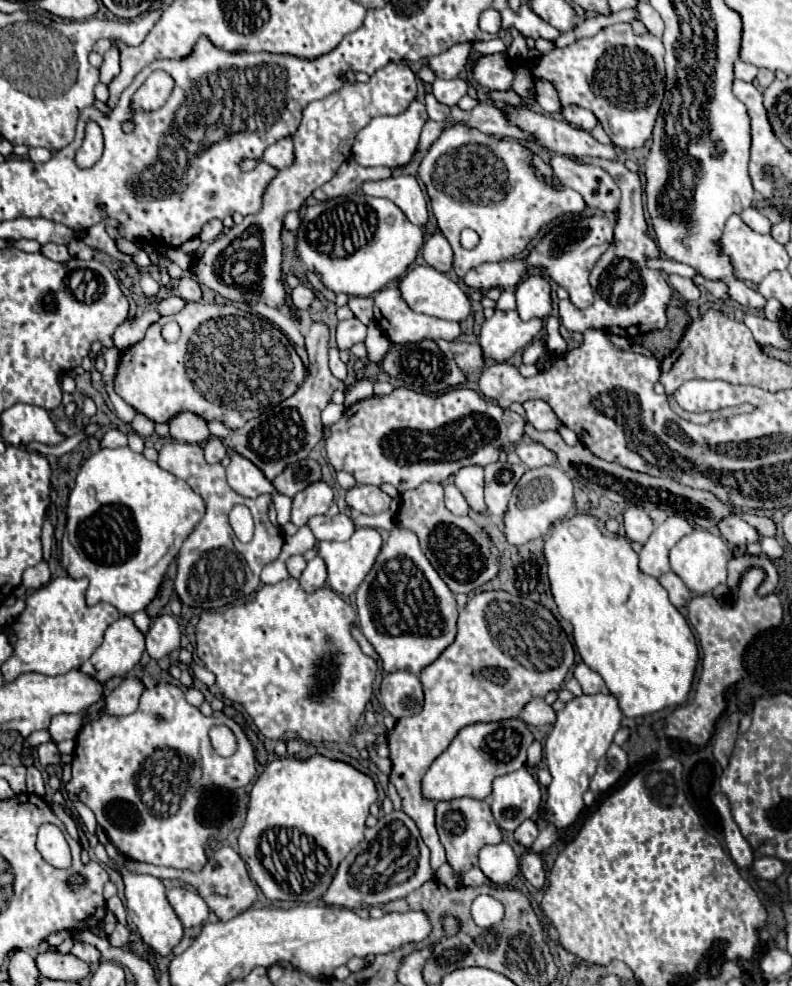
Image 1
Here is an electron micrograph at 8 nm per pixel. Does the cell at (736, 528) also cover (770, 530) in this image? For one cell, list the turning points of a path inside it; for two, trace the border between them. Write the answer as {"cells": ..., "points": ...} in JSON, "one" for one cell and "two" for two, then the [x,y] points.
{"cells":"two","points":[[742,519],[746,520],[750,525],[752,525],[752,527],[755,527],[759,531],[760,537]]}

